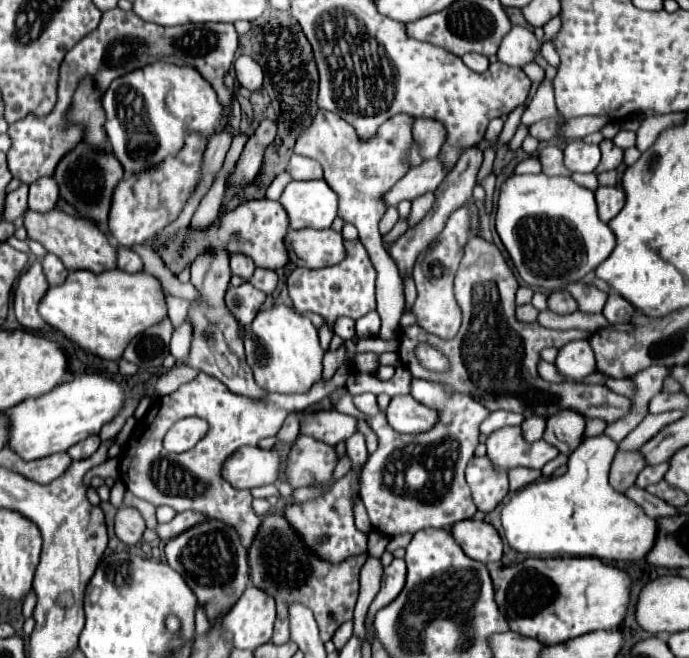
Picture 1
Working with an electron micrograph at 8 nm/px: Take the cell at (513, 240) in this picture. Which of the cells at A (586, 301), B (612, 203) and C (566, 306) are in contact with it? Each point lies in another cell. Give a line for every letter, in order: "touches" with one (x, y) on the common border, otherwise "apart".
A: touches (570, 282)
B: touches (596, 209)
C: touches (555, 289)

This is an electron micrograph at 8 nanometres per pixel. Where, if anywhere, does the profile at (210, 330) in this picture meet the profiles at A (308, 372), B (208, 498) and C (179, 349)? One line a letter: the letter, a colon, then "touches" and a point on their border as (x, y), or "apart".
A: touches (249, 367)
B: touches (226, 385)
C: touches (190, 341)

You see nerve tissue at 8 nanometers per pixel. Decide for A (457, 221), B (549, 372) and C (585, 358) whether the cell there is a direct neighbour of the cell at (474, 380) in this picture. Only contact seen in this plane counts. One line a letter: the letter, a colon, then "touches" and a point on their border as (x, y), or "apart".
A: touches (453, 292)
B: touches (551, 381)
C: touches (572, 340)

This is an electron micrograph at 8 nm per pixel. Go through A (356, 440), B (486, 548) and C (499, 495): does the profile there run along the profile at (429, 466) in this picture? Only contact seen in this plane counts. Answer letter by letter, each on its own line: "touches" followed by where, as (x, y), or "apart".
A: touches (364, 463)
B: touches (459, 521)
C: touches (468, 484)

